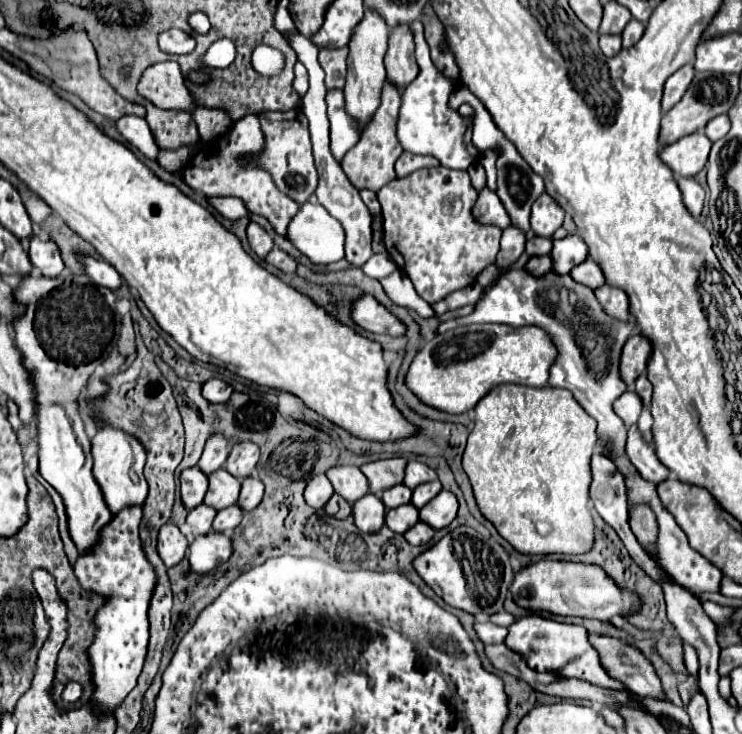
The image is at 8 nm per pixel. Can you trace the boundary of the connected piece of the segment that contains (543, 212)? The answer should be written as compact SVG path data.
M541 194L531 210L531 228L537 236L551 238L551 234L563 224L563 216L563 208L549 194Z

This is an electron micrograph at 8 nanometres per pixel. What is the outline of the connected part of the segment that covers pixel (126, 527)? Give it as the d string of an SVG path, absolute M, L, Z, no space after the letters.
M125 506L113 514L111 522L99 532L97 544L81 554L75 562L75 576L87 590L107 596L107 604L97 612L97 638L91 646L91 664L95 680L95 696L91 698L103 710L115 710L119 702L135 688L143 668L149 644L147 610L157 586L157 574L145 556L139 538L141 506Z

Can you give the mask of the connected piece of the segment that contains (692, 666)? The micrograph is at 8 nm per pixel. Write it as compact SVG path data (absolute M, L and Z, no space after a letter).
M684 644L684 661L685 666L689 674L695 676L698 681L698 671L699 671L699 660L696 650L687 644Z

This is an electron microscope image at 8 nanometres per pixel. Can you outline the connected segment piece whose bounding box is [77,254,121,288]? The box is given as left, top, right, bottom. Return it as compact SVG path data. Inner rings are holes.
M77 254L77 260L83 264L85 274L95 280L95 284L101 284L101 286L107 286L107 288L119 288L121 278L111 264L103 262L103 260L95 260L87 254Z

